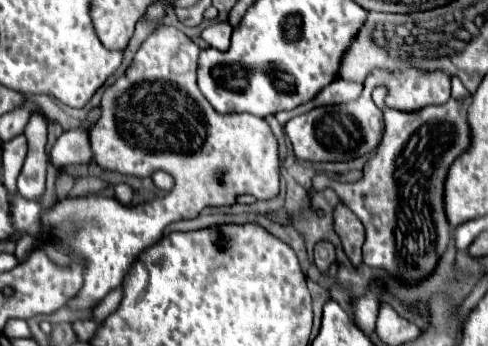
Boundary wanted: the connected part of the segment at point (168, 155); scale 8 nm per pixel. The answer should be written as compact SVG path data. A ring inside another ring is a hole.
M158 27L138 49L132 65L126 73L110 85L102 95L102 115L88 127L90 147L94 161L103 169L135 177L149 177L155 171L170 173L176 179L174 189L160 201L148 201L136 207L124 207L114 198L102 196L66 197L54 203L44 215L44 227L54 233L62 221L76 221L80 231L70 245L84 259L84 285L68 301L70 309L92 309L104 299L114 287L118 287L138 257L142 247L150 247L154 239L160 239L164 229L172 221L192 219L206 205L232 205L238 195L250 193L256 199L270 199L278 193L278 145L268 123L250 113L218 113L206 101L196 85L196 61L200 49L176 27Z

